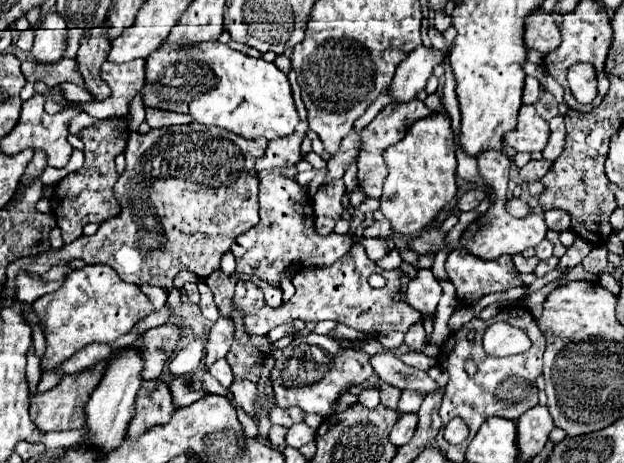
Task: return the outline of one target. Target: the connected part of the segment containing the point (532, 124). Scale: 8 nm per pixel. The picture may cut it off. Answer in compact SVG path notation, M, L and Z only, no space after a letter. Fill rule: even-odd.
M521 107L519 111L519 123L515 131L505 133L503 143L511 145L517 151L533 153L533 151L543 151L547 141L549 141L551 129L549 123L537 115L535 107Z

